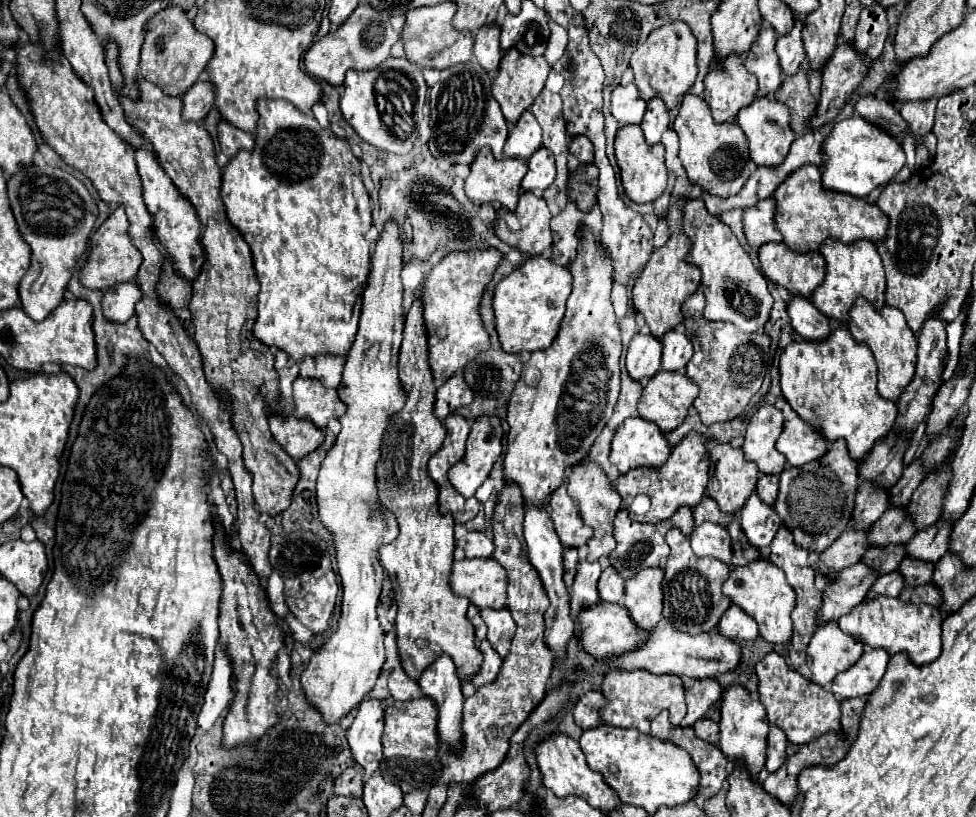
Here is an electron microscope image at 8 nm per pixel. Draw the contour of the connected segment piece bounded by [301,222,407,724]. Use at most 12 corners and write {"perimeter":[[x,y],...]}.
{"perimeter":[[399,226],[373,252],[337,388],[341,432],[317,478],[343,598],[337,630],[301,674],[335,724],[385,662],[375,464],[403,340]]}

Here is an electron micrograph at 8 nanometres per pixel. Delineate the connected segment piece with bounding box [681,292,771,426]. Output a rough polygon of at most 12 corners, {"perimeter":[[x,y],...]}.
{"perimeter":[[703,292],[681,312],[695,352],[685,368],[709,426],[759,392],[771,338],[706,321]]}

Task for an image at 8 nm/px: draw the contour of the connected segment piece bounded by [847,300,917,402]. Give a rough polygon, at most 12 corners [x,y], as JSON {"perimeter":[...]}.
{"perimeter":[[853,304],[847,328],[879,368],[877,392],[897,402],[913,380],[917,336],[903,312]]}

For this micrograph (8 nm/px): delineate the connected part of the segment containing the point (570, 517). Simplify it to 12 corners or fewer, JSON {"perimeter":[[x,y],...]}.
{"perimeter":[[565,482],[547,512],[561,540],[565,586],[571,588],[577,550],[585,554],[593,530],[583,524]]}

